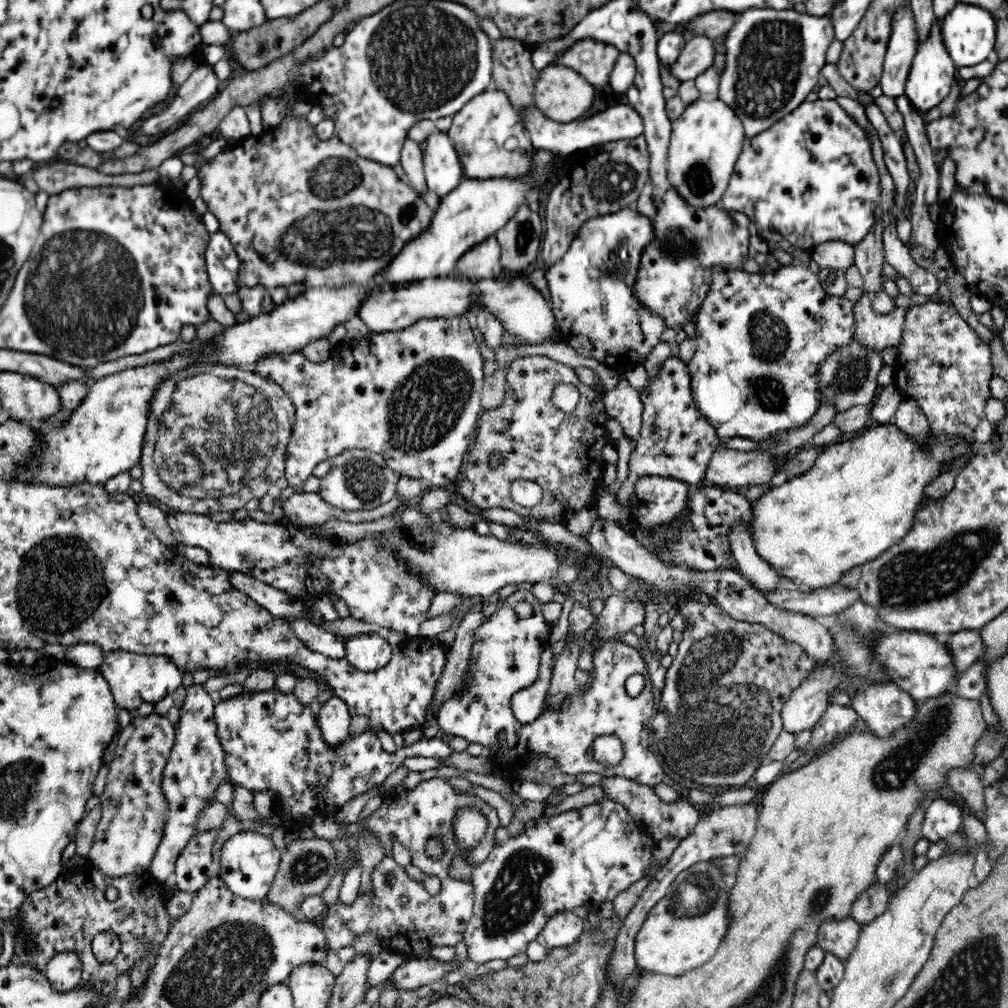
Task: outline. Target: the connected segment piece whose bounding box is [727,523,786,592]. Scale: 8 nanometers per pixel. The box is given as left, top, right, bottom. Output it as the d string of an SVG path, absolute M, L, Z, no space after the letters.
M736 523L727 534L731 553L738 563L738 572L763 592L776 590L786 580L757 553L753 540L742 523Z

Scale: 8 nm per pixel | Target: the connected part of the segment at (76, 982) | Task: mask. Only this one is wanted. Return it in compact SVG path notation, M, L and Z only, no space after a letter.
M62 952L47 962L44 973L53 990L62 994L62 992L74 990L83 982L81 968L82 965L76 953Z

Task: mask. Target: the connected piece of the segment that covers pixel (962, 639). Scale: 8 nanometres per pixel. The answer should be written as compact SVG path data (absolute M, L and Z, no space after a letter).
M962 630L944 636L942 639L948 647L954 667L957 668L955 671L958 678L984 654L983 638L972 630Z

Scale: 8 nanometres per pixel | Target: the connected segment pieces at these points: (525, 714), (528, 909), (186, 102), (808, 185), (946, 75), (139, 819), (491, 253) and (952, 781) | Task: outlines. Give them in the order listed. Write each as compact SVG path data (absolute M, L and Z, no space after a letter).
M550 646L546 647L541 653L541 663L542 668L538 680L528 688L518 690L510 698L512 712L522 725L532 725L542 714L547 690L556 664L556 662L553 662L553 650Z
M604 800L572 809L568 812L541 815L533 826L526 825L524 832L509 837L506 842L494 845L484 862L473 866L462 853L452 860L449 873L456 880L472 883L475 892L473 915L464 930L464 943L468 958L476 964L490 960L507 960L526 952L526 947L542 932L546 921L556 913L572 911L577 906L613 902L622 890L638 882L651 866L650 859L656 841L646 832L625 806L613 800Z
M202 63L190 76L177 88L177 93L170 107L160 116L152 116L142 124L138 136L157 135L169 129L179 120L184 120L201 106L219 93L224 83L216 77L213 65Z
M818 97L814 102L802 102L800 106L796 107L794 112L790 112L790 114L784 116L780 122L776 122L776 124L772 125L770 130L766 130L766 132L758 134L758 136L754 138L747 138L743 152L736 161L731 181L721 200L726 211L736 210L736 212L744 212L756 226L780 234L780 236L788 240L792 247L796 249L812 250L816 245L829 241L841 241L855 248L869 234L868 232L872 230L872 226L876 224L874 210L878 208L878 203L876 202L880 202L881 200L880 189L880 172L878 172L878 166L876 166L876 162L874 161L872 144L868 137L868 132L866 132L858 122L855 122L852 116L850 116L842 106L838 105L836 99L823 100Z
M935 18L932 21L927 39L918 47L913 58L913 63L905 84L905 94L908 95L910 103L917 112L928 114L930 110L938 106L948 93L954 81L958 81L956 68L958 67L952 61L952 57L946 51L944 39L942 39L942 19Z
M154 710L148 716L138 715L117 736L106 786L99 795L102 818L86 857L91 866L109 877L140 874L153 862L169 811L162 782L175 737L176 728L172 722Z
M495 234L459 258L453 278L466 278L470 281L494 279L500 270L500 255L500 244Z
M956 768L948 772L948 784L953 794L960 794L973 816L984 823L986 803L984 803L984 783L976 771L968 768Z

